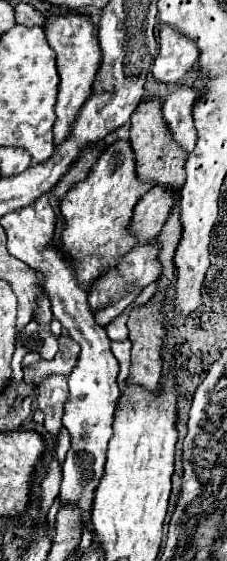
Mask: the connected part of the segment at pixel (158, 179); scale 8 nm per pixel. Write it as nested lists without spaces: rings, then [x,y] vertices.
[[[157,99],[151,101],[143,101],[139,105],[139,109],[135,111],[135,115],[131,117],[131,145],[135,151],[135,169],[137,169],[137,177],[141,177],[143,181],[151,181],[155,185],[163,185],[169,191],[173,191],[175,195],[181,193],[181,187],[185,183],[185,159],[187,153],[183,149],[179,149],[179,145],[175,145],[175,141],[169,137],[167,125],[163,121],[161,115],[161,103]]]

